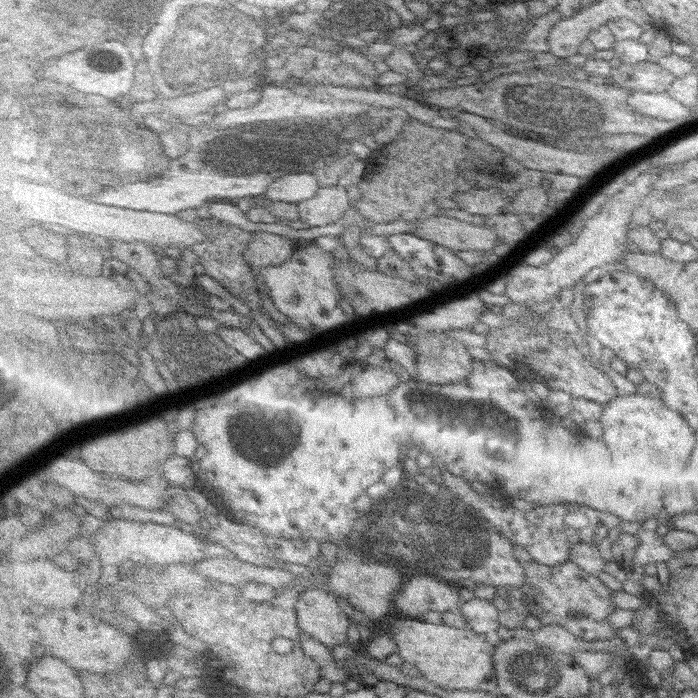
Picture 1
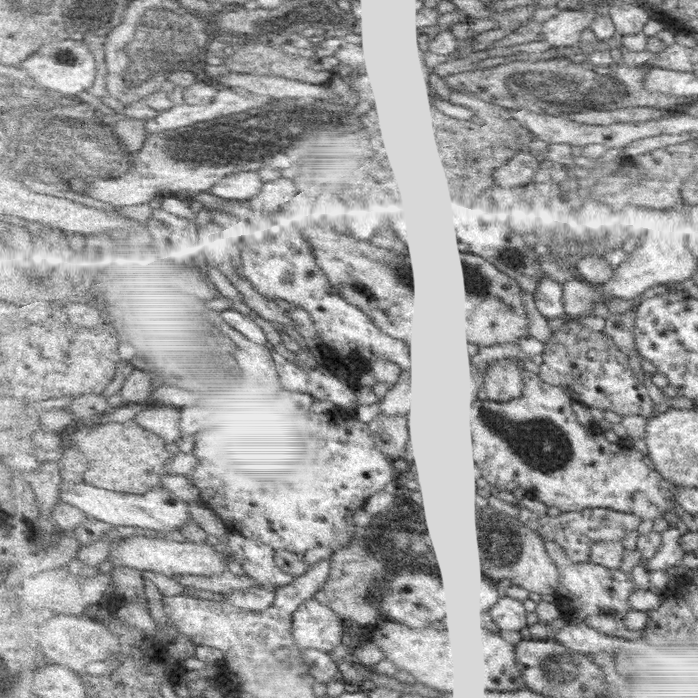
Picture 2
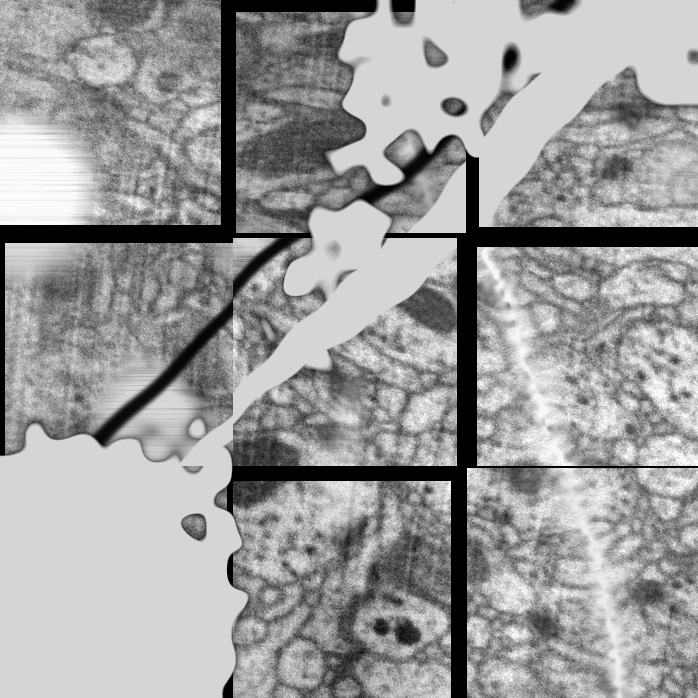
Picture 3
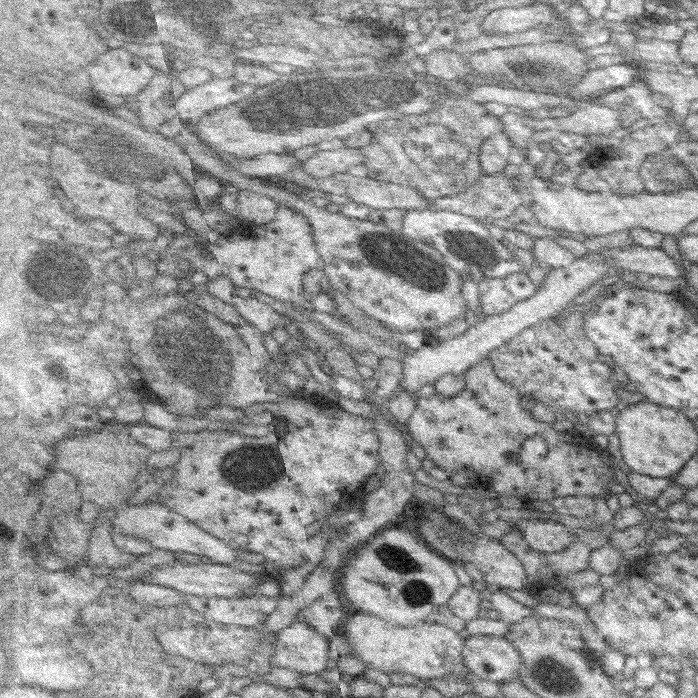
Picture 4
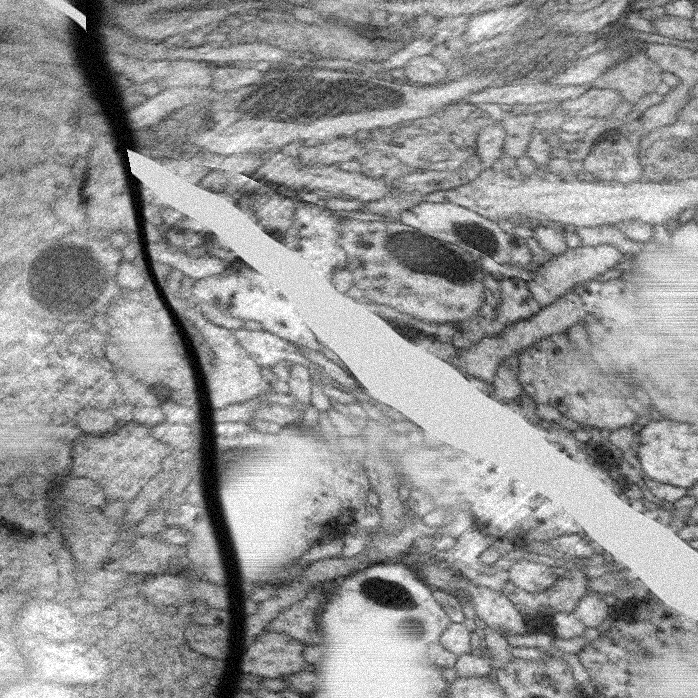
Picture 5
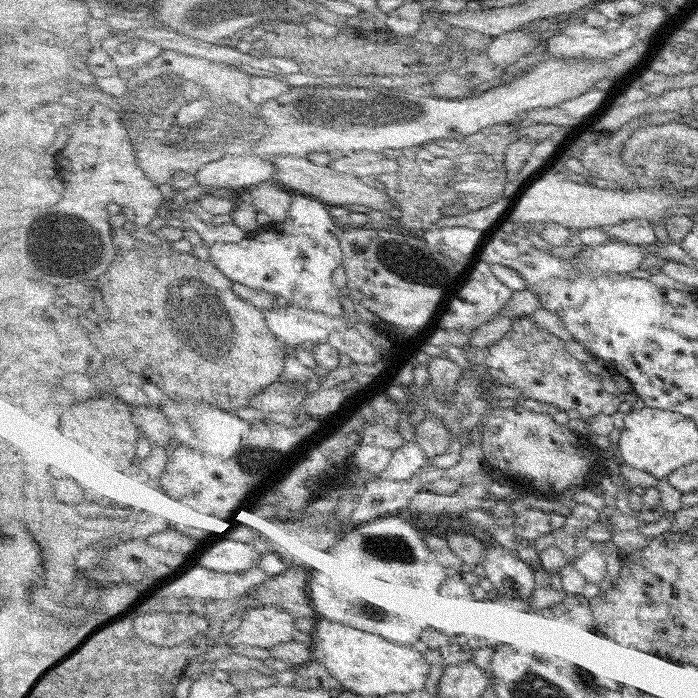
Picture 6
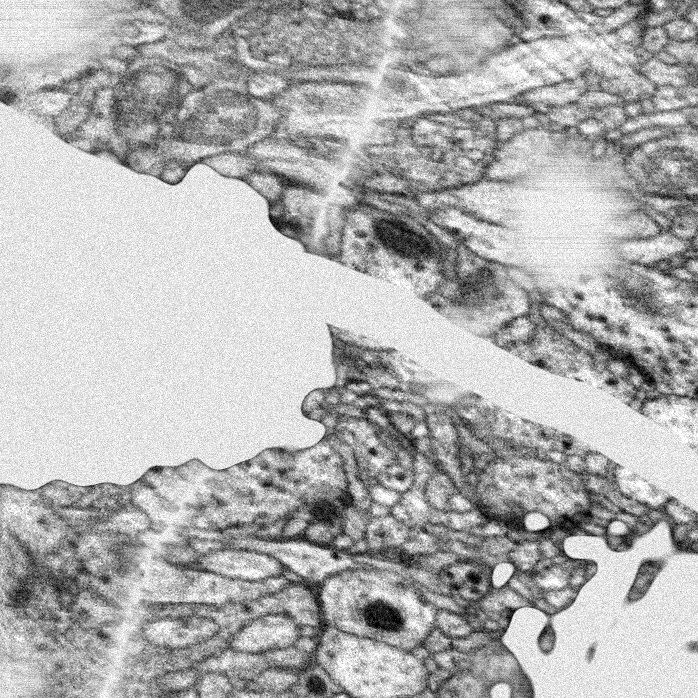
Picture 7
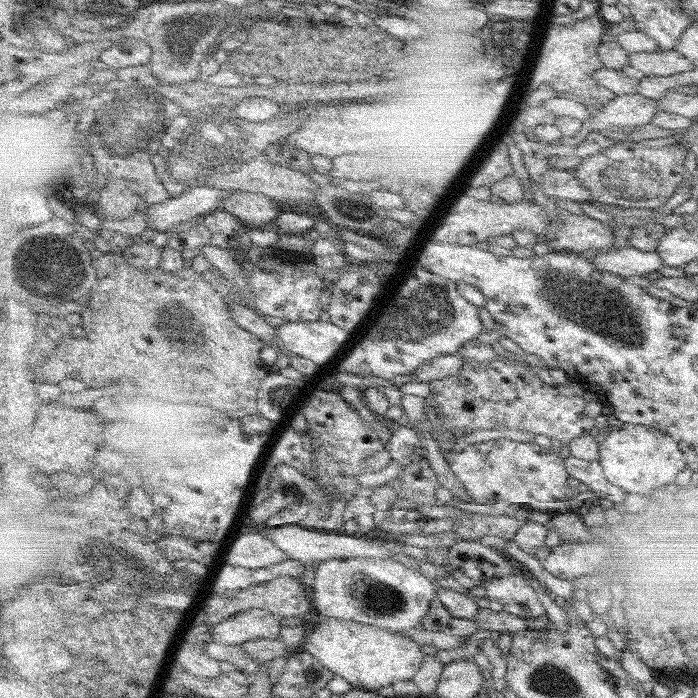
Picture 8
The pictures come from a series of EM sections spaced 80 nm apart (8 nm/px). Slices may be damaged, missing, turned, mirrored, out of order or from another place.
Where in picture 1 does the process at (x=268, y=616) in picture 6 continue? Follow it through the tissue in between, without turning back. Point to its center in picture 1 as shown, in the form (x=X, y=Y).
(x=320, y=614)

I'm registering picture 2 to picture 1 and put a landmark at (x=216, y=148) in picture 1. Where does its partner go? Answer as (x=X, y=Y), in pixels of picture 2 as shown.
(x=171, y=145)

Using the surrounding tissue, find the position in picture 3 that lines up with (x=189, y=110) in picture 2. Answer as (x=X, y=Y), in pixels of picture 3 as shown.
(x=247, y=126)

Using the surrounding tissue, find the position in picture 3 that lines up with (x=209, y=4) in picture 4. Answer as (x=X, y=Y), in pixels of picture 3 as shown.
(x=207, y=23)

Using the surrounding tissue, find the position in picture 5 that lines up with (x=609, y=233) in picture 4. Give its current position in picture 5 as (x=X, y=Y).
(x=606, y=226)

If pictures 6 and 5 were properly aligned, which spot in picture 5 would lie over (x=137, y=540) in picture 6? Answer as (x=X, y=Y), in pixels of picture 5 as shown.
(x=161, y=532)

